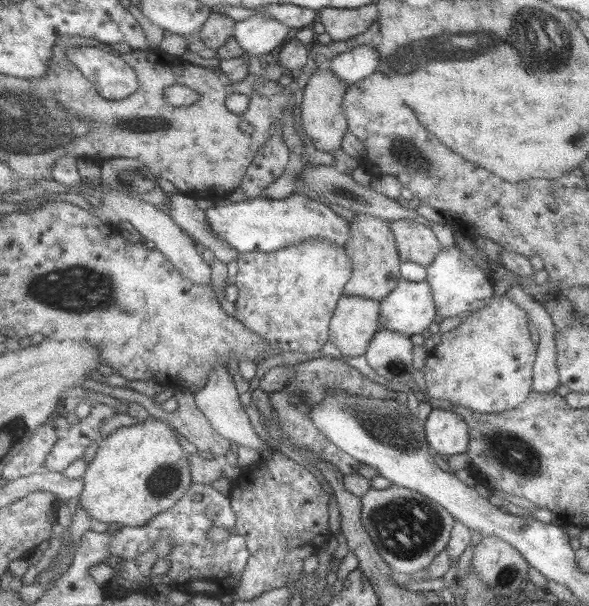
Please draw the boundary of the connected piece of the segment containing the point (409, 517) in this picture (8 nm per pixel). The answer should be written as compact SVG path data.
M395 484L382 490L372 487L362 499L362 522L373 537L382 560L399 573L426 569L449 541L453 516L433 500Z

